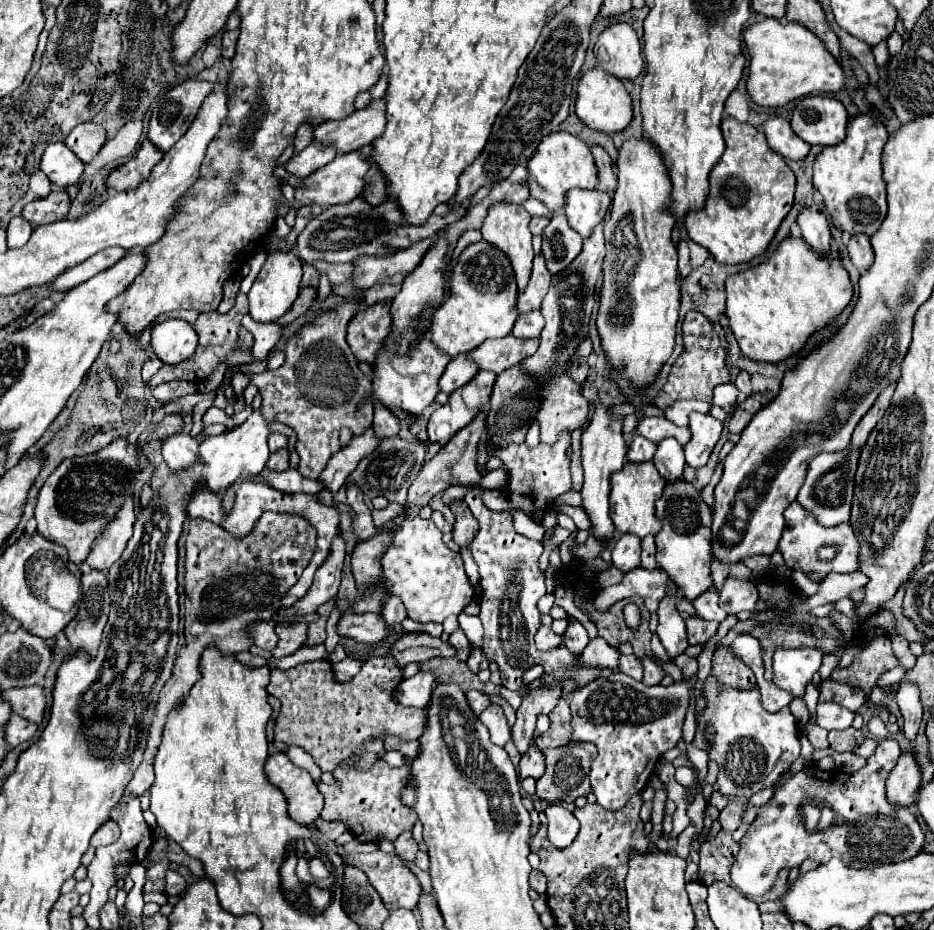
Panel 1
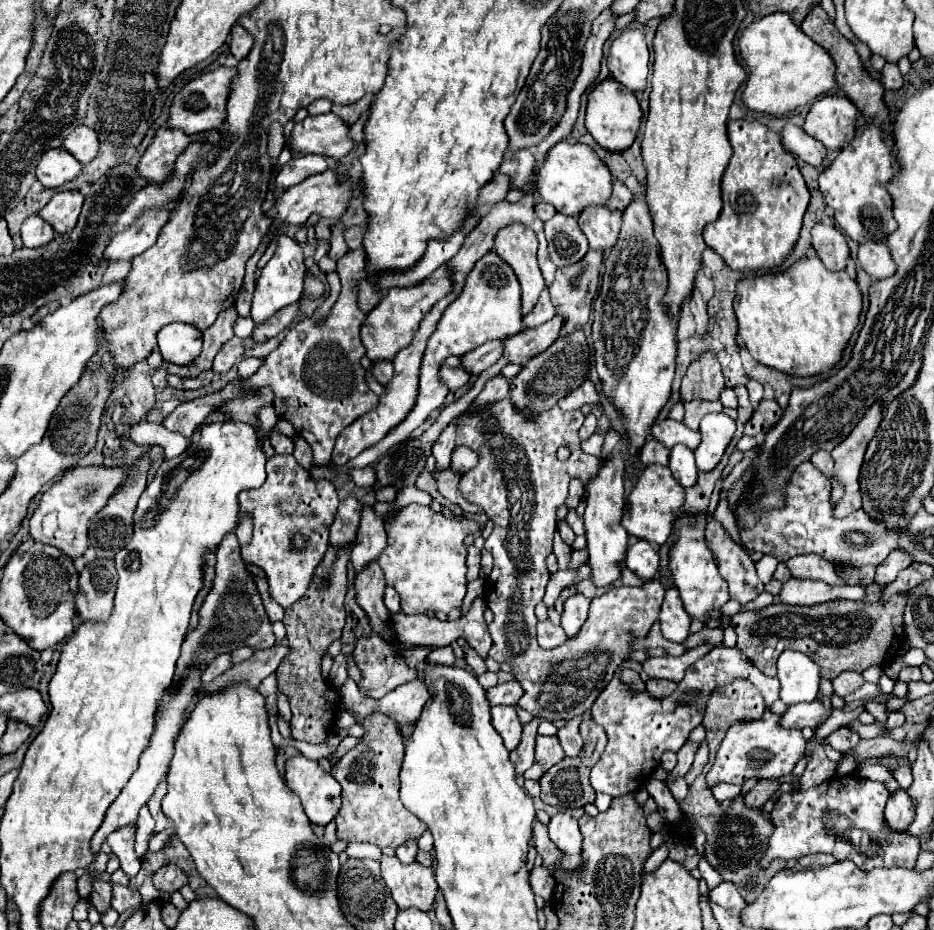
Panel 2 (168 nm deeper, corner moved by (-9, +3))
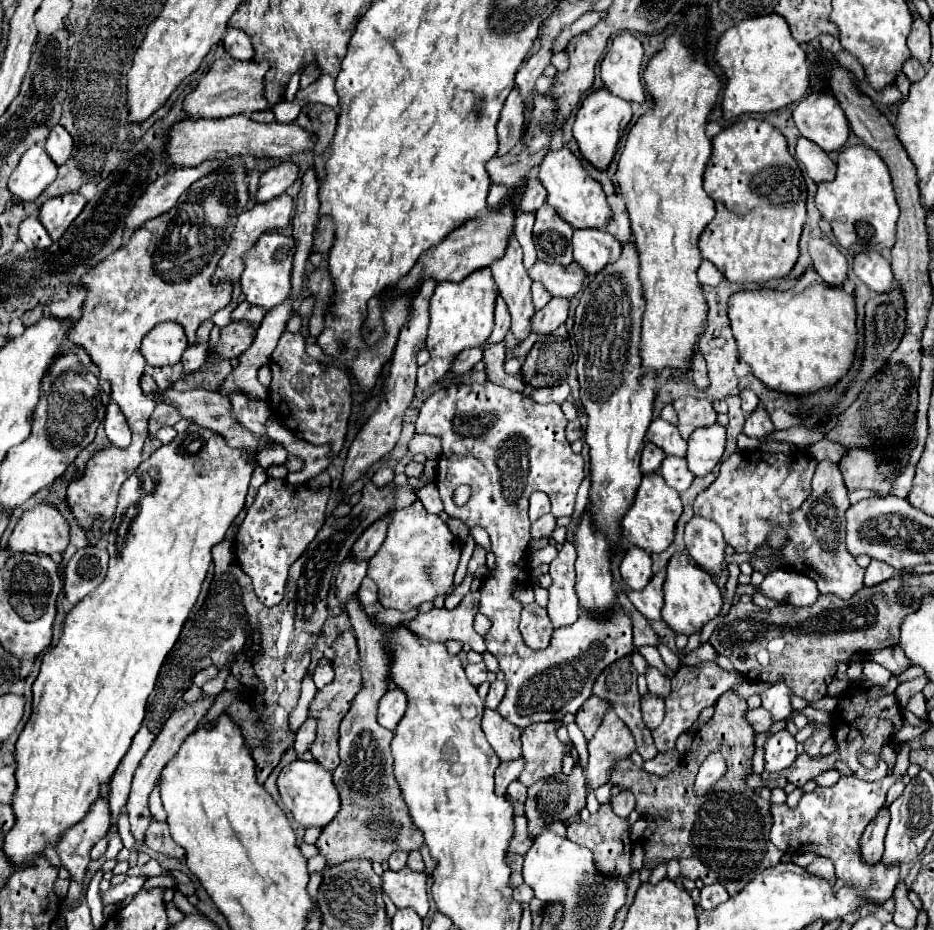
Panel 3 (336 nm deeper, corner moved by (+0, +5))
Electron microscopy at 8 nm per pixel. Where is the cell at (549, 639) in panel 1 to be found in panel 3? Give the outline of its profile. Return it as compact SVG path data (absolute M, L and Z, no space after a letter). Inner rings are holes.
M531 603L531 605L525 605L521 611L519 631L523 635L525 645L533 651L539 651L549 647L549 641L555 629L547 617L547 611L537 603Z

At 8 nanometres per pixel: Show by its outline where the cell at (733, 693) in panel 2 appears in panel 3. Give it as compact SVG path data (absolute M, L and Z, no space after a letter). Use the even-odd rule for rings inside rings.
M733 691L723 693L715 703L715 715L699 729L699 739L693 739L693 745L683 755L681 763L665 777L651 777L651 773L635 767L631 759L621 759L613 765L609 783L625 787L635 795L635 811L649 823L649 831L653 833L643 837L643 865L647 869L653 871L659 863L677 859L683 879L701 879L703 885L721 883L729 895L735 895L757 873L781 861L783 851L779 851L769 839L773 825L771 803L763 801L759 793L745 783L753 773L751 757L755 739L751 725L743 719L745 711L747 703L743 697ZM711 751L721 751L727 763L727 773L707 795L695 795L693 781L697 769Z

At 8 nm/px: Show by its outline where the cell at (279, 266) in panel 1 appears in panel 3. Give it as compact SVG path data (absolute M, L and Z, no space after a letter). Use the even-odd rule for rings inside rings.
M263 233L251 251L243 255L243 275L241 289L245 293L247 303L259 305L263 309L271 309L277 303L283 303L291 293L291 267L293 267L295 239L291 235L281 233Z

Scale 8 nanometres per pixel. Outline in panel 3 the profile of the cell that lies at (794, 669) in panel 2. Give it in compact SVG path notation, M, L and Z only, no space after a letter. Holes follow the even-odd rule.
M781 681L773 683L771 689L761 693L761 701L763 701L761 707L771 713L773 721L781 721L781 719L785 719L791 713L789 695L791 695L791 689L785 683L781 683Z

